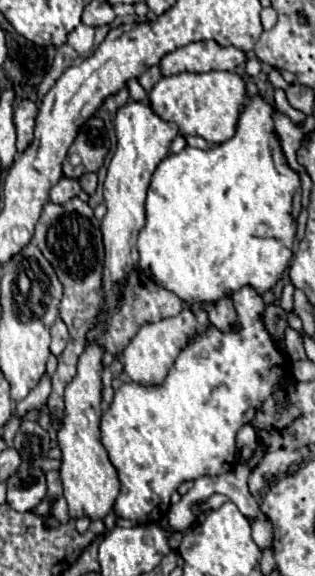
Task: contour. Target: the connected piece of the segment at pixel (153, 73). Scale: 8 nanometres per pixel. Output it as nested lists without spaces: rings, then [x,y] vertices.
[[[152,66],[148,72],[144,72],[138,80],[140,80],[140,84],[142,84],[142,88],[146,90],[146,92],[150,92],[152,90],[152,86],[158,82],[162,78],[162,74],[160,74],[160,68],[158,66]]]

